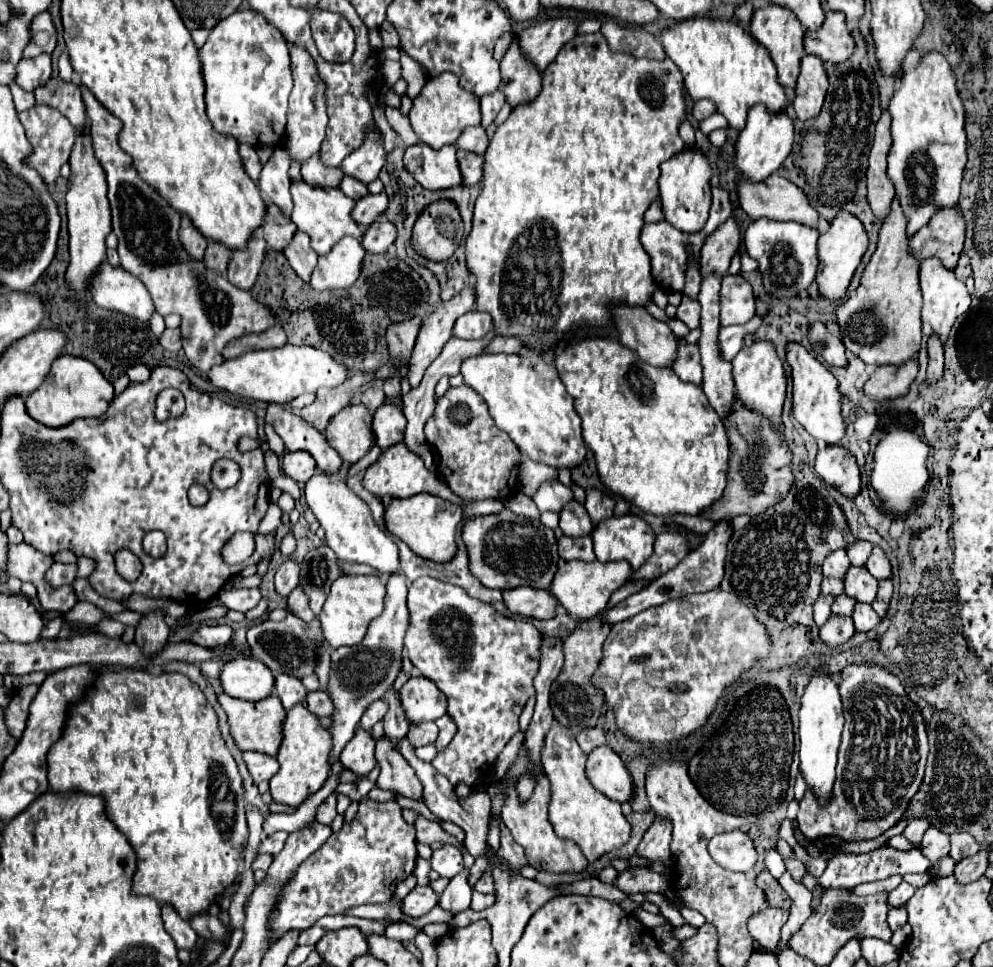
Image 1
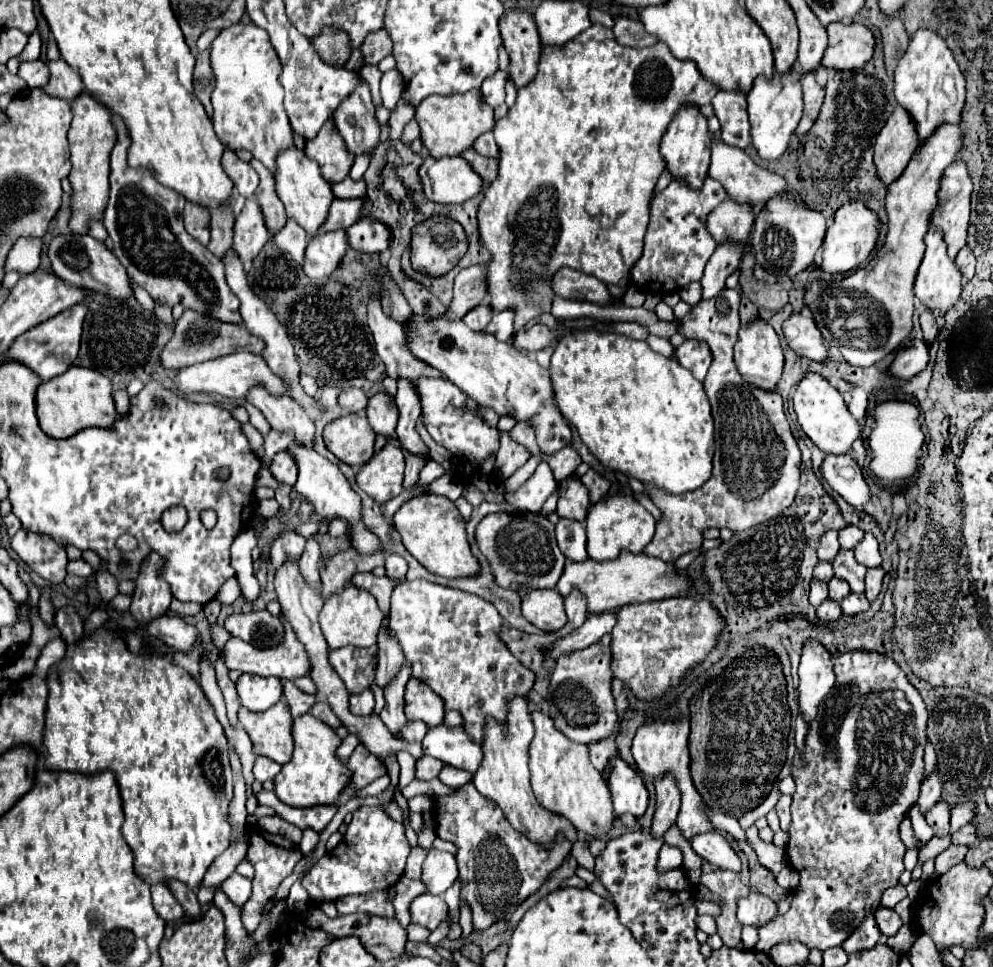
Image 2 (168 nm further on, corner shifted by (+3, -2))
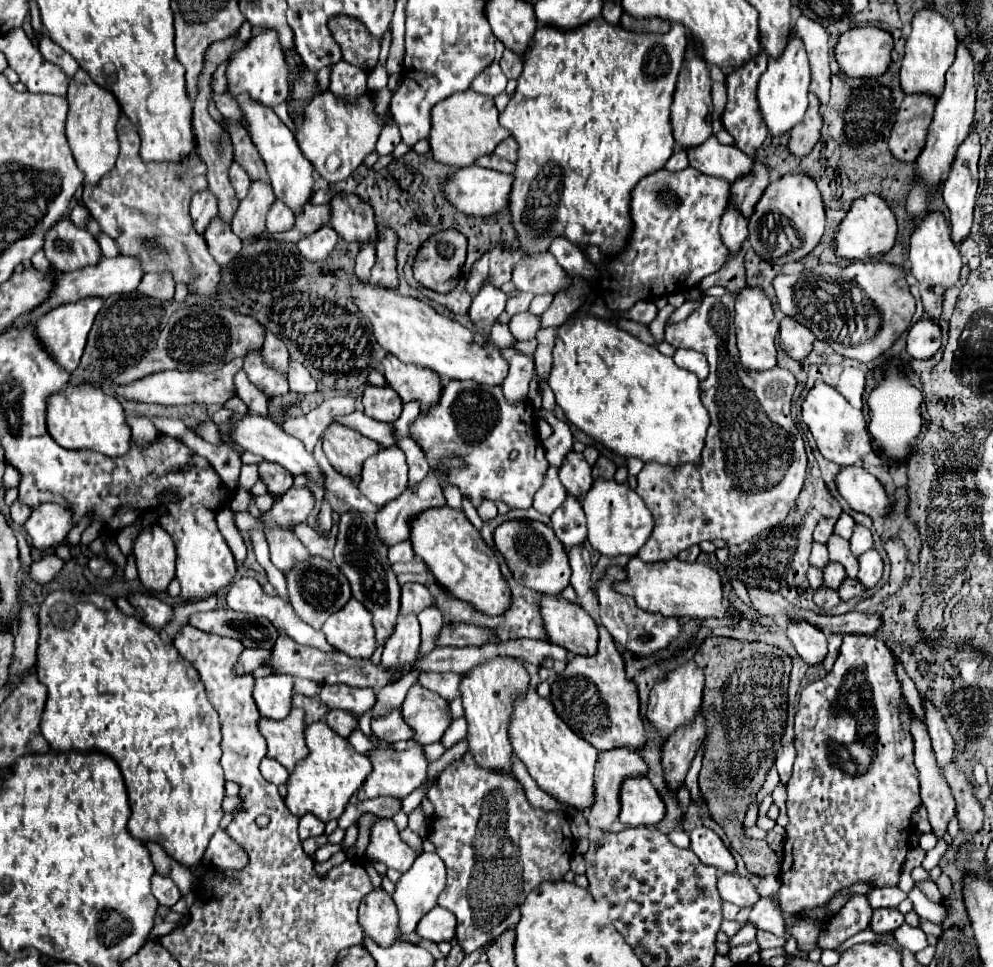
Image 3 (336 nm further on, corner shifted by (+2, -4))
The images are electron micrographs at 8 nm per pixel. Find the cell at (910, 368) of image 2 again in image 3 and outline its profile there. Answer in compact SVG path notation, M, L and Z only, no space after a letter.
M918 320L908 332L908 354L912 358L932 358L940 348L940 336L940 324L936 320Z

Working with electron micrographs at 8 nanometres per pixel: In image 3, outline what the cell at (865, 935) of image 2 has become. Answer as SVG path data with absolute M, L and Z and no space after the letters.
M852 894L848 904L828 922L828 926L816 938L816 946L820 948L836 948L846 938L866 930L870 926L872 908L864 894Z

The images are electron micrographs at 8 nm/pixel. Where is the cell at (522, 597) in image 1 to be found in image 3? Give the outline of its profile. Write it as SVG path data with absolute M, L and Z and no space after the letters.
M544 596L540 604L550 642L572 654L594 656L598 652L598 628L586 610L562 596Z

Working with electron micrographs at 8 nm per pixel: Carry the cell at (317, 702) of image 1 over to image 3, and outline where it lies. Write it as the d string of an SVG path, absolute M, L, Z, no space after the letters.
M330 710L326 716L326 724L334 728L342 738L348 738L358 728L358 718L346 710Z

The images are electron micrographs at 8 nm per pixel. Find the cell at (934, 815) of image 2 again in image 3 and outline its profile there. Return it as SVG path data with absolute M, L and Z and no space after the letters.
M910 710L910 734L914 740L914 764L920 772L920 796L922 804L928 810L928 818L932 824L932 830L938 836L944 836L948 822L954 814L956 802L952 796L950 786L946 784L930 744L930 736L926 726L916 718L916 714Z

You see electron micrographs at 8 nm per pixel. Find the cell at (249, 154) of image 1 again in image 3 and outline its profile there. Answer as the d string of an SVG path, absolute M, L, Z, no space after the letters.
M236 162L230 166L230 184L236 190L236 198L244 200L250 190L250 178L248 178L246 170L242 170L242 166L238 166Z

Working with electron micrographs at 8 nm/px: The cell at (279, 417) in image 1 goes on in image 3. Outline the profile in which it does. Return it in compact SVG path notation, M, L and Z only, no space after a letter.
M250 350L244 356L244 370L246 370L250 382L266 396L274 398L274 396L288 394L286 376L282 376L280 372L276 372L262 360L262 350Z

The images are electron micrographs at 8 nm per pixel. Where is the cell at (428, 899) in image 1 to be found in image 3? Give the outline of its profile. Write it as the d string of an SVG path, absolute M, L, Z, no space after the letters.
M436 906L434 910L430 910L430 914L426 914L426 918L422 918L422 922L418 922L416 932L418 936L436 944L450 942L456 934L456 918L448 910Z

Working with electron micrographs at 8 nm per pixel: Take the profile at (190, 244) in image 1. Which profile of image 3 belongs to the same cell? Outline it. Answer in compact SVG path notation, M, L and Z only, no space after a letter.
M210 190L196 192L190 202L190 216L194 220L194 230L202 234L210 220L218 214L218 200Z

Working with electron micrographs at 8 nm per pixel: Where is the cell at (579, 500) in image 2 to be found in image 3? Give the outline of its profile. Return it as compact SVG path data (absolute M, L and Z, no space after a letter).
M570 450L560 466L560 480L568 494L582 498L592 486L592 466L586 462L582 452Z

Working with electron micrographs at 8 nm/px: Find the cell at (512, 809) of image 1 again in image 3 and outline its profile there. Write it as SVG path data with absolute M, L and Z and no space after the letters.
M494 658L490 662L482 662L468 670L460 682L464 716L468 720L468 750L474 754L476 762L484 768L512 772L510 768L510 742L506 738L506 726L510 720L512 700L516 694L524 694L528 688L528 672L520 660L514 658Z

